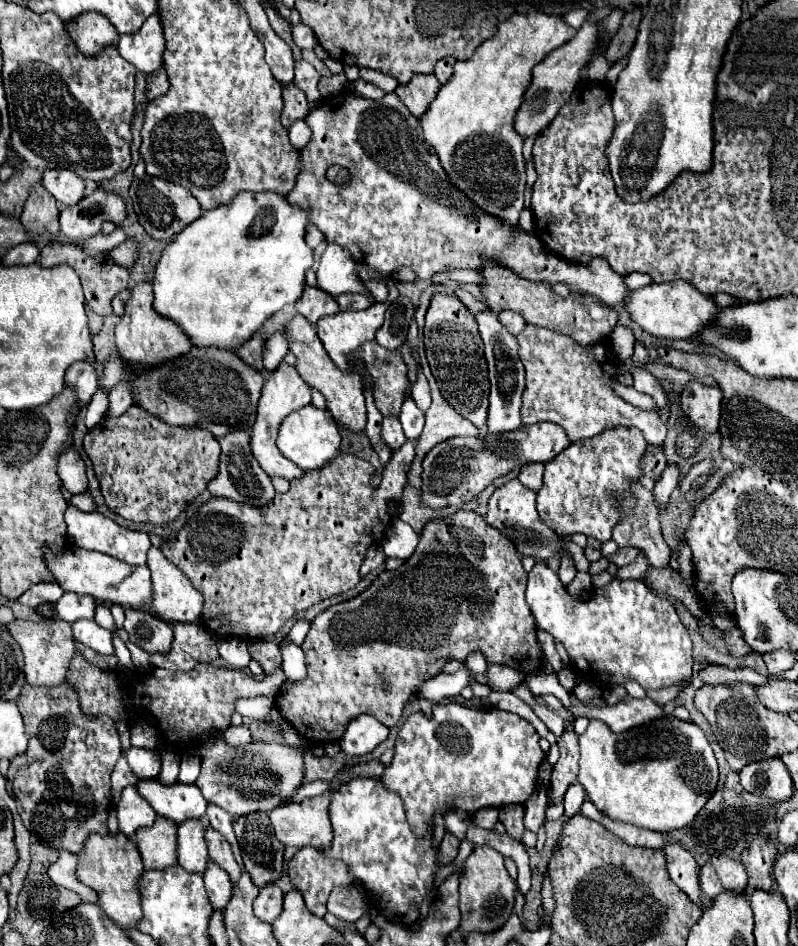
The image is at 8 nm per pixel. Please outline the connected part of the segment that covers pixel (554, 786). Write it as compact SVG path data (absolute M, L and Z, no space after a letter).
M574 718L564 722L564 732L558 736L560 746L560 760L552 770L552 784L550 784L550 802L562 802L566 788L578 776L578 734L574 732Z

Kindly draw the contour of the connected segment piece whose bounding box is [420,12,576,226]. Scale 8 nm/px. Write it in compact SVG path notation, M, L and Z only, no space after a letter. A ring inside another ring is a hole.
M542 12L512 14L508 20L498 22L496 28L496 34L484 40L484 44L476 48L470 60L456 62L456 72L440 88L436 100L420 118L420 124L424 130L424 140L438 152L438 158L448 172L452 184L456 184L478 208L494 214L508 226L516 226L518 216L524 208L526 172L522 156L524 138L520 138L520 134L514 130L514 118L530 86L532 68L542 62L548 52L566 44L576 34L576 30L568 26L560 16L548 16Z

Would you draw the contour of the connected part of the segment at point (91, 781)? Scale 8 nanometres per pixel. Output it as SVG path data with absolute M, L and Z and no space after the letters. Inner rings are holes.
M68 682L60 684L60 688L32 688L26 684L16 706L24 718L28 748L10 762L6 776L10 794L18 804L20 818L26 830L42 844L78 854L84 848L88 834L96 832L100 836L108 836L106 820L110 808L110 774L122 754L114 720L110 716L88 716L78 704L76 690Z

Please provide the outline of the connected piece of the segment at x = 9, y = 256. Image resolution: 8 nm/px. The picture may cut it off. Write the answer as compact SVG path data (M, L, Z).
M24 242L20 246L14 246L10 248L6 254L4 254L4 264L32 264L36 262L40 250L34 242Z

